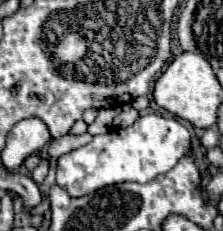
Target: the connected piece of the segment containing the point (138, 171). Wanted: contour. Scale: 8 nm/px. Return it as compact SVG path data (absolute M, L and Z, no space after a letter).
M161 114L139 116L129 128L113 128L113 132L93 136L93 140L57 160L57 184L73 196L89 194L101 186L119 182L145 184L159 174L165 174L189 152L191 134L175 118Z

